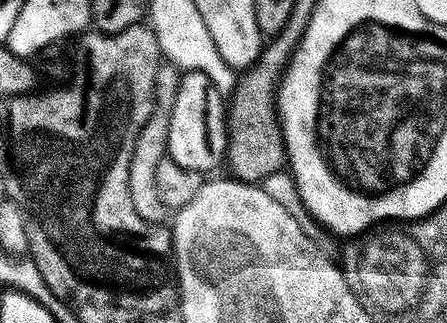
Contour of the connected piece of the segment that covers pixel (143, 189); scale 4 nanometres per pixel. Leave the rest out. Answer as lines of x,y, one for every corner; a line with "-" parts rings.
161,62
158,73
154,77
154,97
156,104
150,113
150,121
142,125
142,133
138,133
138,141
134,141
134,153
130,157
130,202
134,210
147,223
164,223
169,218
170,208
162,201
158,193
158,164
168,154
168,138
170,137
170,113
174,109
174,99
178,97
178,85
181,72
170,62

